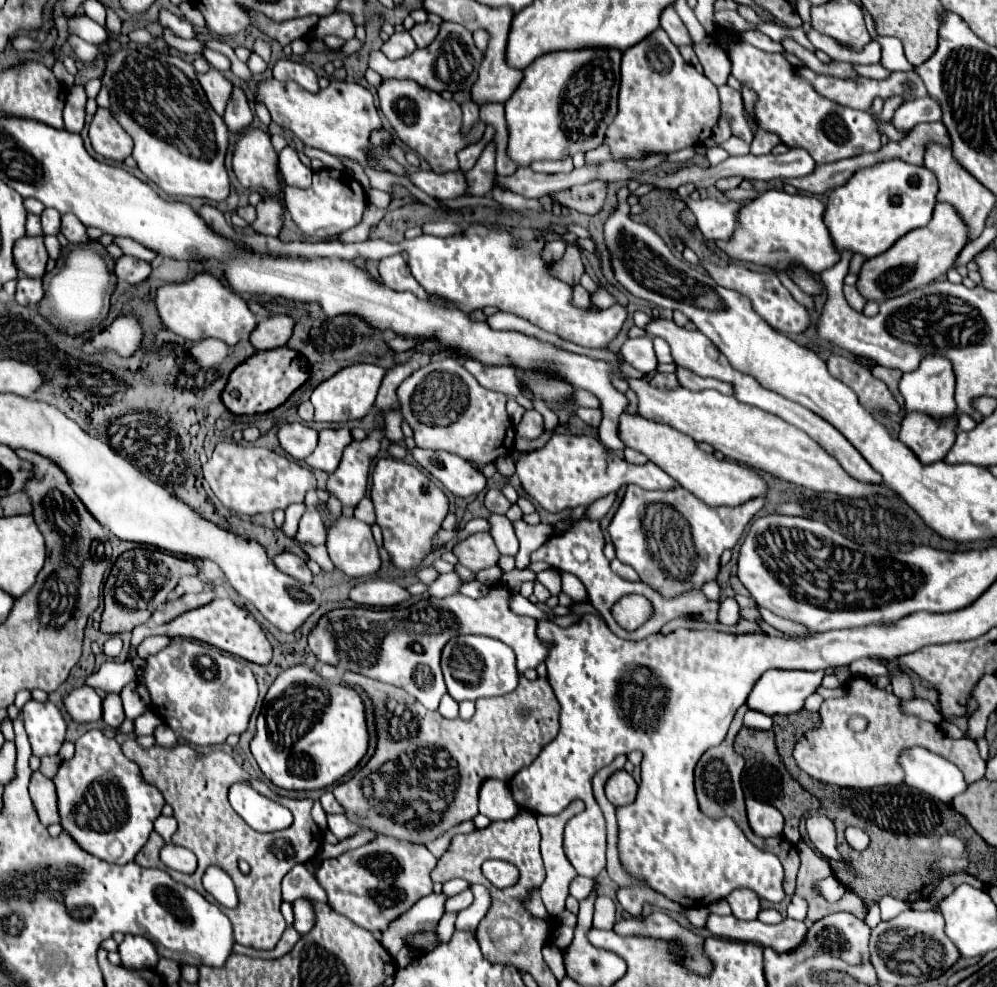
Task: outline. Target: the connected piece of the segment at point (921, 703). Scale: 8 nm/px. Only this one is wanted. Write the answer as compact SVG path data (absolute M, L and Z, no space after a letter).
M914 697L914 699L900 699L900 707L902 707L902 711L906 711L908 715L914 715L918 719L926 719L926 721L930 721L934 725L942 723L942 717L940 717L936 705L932 705L926 699L918 699L918 697Z

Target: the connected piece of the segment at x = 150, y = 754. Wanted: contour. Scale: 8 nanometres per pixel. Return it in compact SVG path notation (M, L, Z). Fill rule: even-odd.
M128 739L122 743L122 751L128 759L132 759L140 771L146 783L158 787L166 799L166 803L174 809L174 817L178 819L178 831L172 835L172 843L178 847L190 849L198 857L198 867L194 873L178 873L170 867L166 867L160 861L160 849L164 847L164 839L158 833L152 833L144 849L136 855L136 863L142 867L158 867L172 875L174 881L180 881L192 889L196 889L200 895L204 895L210 901L210 893L202 887L202 873L208 865L218 865L224 871L228 871L236 881L238 891L238 907L242 907L242 915L236 909L232 913L226 913L230 909L220 907L224 915L230 919L234 929L234 939L240 945L248 945L254 949L272 949L280 935L284 933L284 917L280 913L282 893L280 893L280 881L282 877L298 863L306 863L316 857L322 835L316 823L310 817L312 803L310 799L290 799L278 795L274 789L270 789L260 779L250 779L248 773L224 751L212 751L208 755L196 755L190 745L176 745L176 747L160 747L154 745L150 749L144 749L136 743L136 739ZM238 781L248 781L256 791L262 795L286 805L294 813L294 823L288 829L274 831L274 833L258 833L252 827L246 827L245 821L240 815L234 815L230 803L228 803L228 789L230 785ZM246 859L250 865L250 873L242 875L238 871L238 861Z

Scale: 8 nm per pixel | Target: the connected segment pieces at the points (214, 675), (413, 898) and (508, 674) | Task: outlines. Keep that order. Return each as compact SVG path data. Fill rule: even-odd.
M178 639L172 641L166 649L160 653L148 657L148 667L146 667L146 687L152 697L152 709L160 715L164 715L166 723L182 735L184 741L192 745L214 745L214 743L224 743L228 735L232 733L244 733L250 721L250 715L254 711L256 699L258 699L258 685L254 679L254 673L250 667L232 655L210 647L200 641L190 641L190 639Z
M378 835L374 841L348 849L334 859L322 861L316 871L318 883L328 893L328 905L368 931L386 931L388 923L404 915L418 899L432 893L430 871L436 857L426 845Z
M460 635L446 643L442 651L442 673L448 687L448 695L458 703L466 699L476 701L480 697L506 695L518 687L520 677L514 651L496 639L478 635Z

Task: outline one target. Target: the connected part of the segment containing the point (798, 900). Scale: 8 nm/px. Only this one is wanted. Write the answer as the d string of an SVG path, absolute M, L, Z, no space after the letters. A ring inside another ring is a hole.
M794 895L792 901L790 901L790 905L788 905L788 917L804 921L806 919L806 909L808 909L808 903L802 897Z

